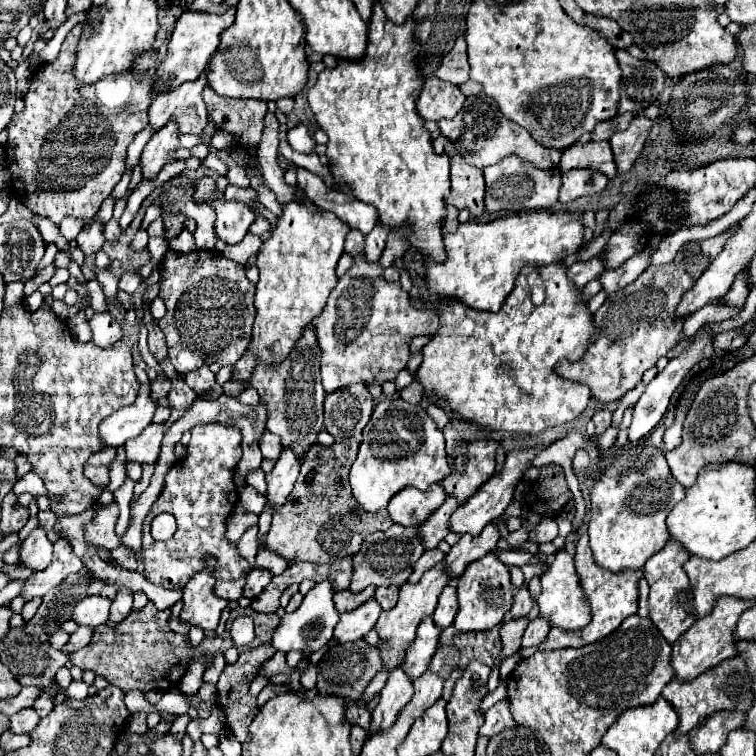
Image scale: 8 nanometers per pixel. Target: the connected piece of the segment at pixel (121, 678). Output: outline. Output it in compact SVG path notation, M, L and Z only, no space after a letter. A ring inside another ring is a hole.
M147 602L141 610L131 610L119 624L109 626L101 624L97 626L91 642L81 648L79 652L71 654L71 662L79 666L81 670L93 670L97 676L103 676L109 684L121 688L123 692L141 690L171 690L177 686L177 682L187 674L189 662L195 656L207 656L207 666L213 664L213 656L217 652L225 652L231 648L231 636L223 638L211 638L205 636L203 642L193 646L189 642L189 634L173 632L169 628L171 608L169 610L157 610L153 602Z

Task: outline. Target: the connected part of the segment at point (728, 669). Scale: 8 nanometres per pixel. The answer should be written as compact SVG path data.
M729 658L717 664L715 668L703 672L699 678L691 682L677 682L675 678L663 688L663 698L675 708L679 714L679 724L675 734L689 734L701 720L705 720L709 714L719 712L719 710L741 710L747 712L753 702L753 692L751 692L751 680L745 668L745 662L741 658Z

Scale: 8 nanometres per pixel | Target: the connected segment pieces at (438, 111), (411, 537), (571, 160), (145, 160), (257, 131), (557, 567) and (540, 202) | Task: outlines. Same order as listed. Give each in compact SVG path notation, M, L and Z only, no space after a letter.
M429 78L417 98L417 112L423 120L453 118L461 110L463 102L465 96L459 86L443 82L439 78Z
M393 524L389 530L385 532L375 532L369 534L363 544L361 550L355 554L353 558L353 580L349 590L353 592L361 592L367 586L403 586L409 578L409 574L413 572L415 562L421 558L421 554L425 552L423 540L419 538L421 526L397 526Z
M575 142L561 152L561 172L571 168L593 168L603 172L607 178L615 176L615 162L609 142Z
M169 122L169 126L163 126L147 142L141 154L143 178L153 178L173 158L189 158L189 150L179 146L177 122Z
M209 86L203 90L203 100L215 126L233 136L233 150L253 154L265 130L267 102L219 96Z
M559 550L555 554L555 560L541 574L541 594L535 598L535 602L539 606L539 616L545 618L551 628L579 630L589 624L589 618L591 618L589 608L585 604L585 596L579 586L579 578L573 566L573 556L567 550Z
M515 154L509 158L503 158L501 162L487 166L485 170L485 206L489 212L507 212L507 214L519 214L523 210L537 210L537 208L551 208L559 200L559 188L561 188L561 172L557 168L553 170L537 170L531 162L525 162L523 158L517 158Z

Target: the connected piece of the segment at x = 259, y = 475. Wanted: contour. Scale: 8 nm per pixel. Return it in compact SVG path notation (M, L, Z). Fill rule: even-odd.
M261 468L257 470L257 472L251 472L249 474L249 478L247 478L247 484L249 486L253 486L253 488L257 488L263 496L267 496L267 484L265 484L265 474L261 472Z

